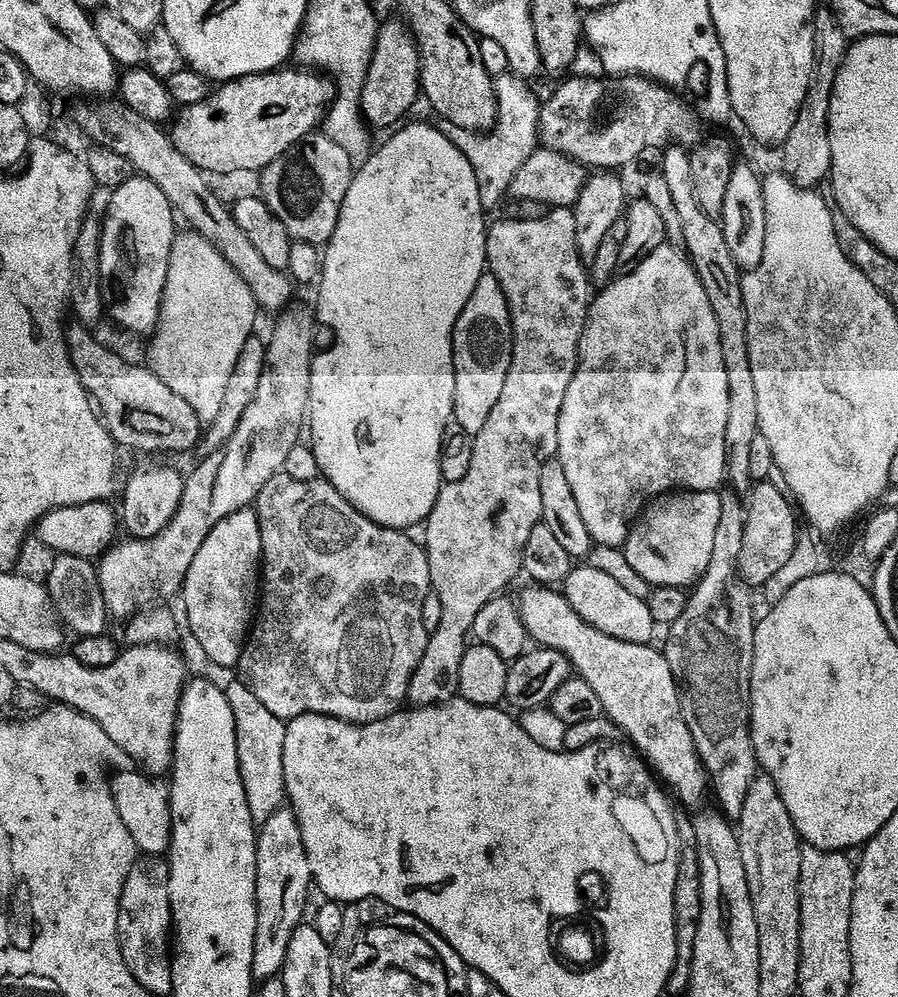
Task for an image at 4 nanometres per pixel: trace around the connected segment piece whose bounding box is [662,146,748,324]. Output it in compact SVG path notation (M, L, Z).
M668 146L664 152L664 173L662 179L670 186L670 194L674 198L674 206L678 206L678 214L682 218L684 243L696 273L702 278L702 286L706 286L706 294L710 298L710 306L714 306L714 318L718 324L748 324L746 306L742 286L744 276L742 270L734 262L732 251L728 249L726 234L720 220L712 220L698 206L698 198L694 194L694 178L692 177L692 157L684 146Z

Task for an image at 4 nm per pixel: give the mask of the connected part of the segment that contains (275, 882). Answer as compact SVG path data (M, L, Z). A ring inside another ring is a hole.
M285 806L259 829L256 842L258 930L254 946L253 981L275 980L283 973L290 942L305 923L308 891L313 891L313 888L314 881L310 862L306 858L306 846L302 842L302 830L296 821L296 813L291 807Z

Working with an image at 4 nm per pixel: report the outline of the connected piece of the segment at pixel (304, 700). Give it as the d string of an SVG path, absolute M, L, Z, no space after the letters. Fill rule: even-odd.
M281 474L274 477L270 482L266 482L263 488L259 489L254 505L254 511L260 529L262 530L262 550L264 558L262 561L262 595L258 601L258 615L254 621L254 627L250 633L250 643L245 647L244 657L240 659L238 672L241 672L243 683L247 684L248 689L254 694L254 698L258 698L258 702L262 702L262 706L266 706L266 710L270 710L270 714L274 714L274 718L285 722L291 722L298 719L300 716L326 716L333 720L342 720L346 724L354 724L357 726L376 726L387 716L392 716L400 708L400 703L404 699L409 699L410 689L412 687L412 677L416 675L421 661L423 661L424 653L428 650L428 641L430 639L429 629L424 629L424 599L430 596L432 592L432 574L430 562L428 561L428 553L423 547L420 548L411 540L411 535L405 534L403 531L394 528L379 528L374 522L370 522L358 510L354 510L354 506L350 506L350 502L346 502L346 498L342 498L342 494L338 494L338 490L334 490L334 486L325 482L323 479L316 478L313 484L307 484L304 480L295 480L289 474Z

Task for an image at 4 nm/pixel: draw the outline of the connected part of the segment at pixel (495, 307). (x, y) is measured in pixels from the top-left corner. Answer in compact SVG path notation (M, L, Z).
M486 274L476 287L476 293L472 295L472 301L464 307L464 312L456 323L456 333L452 335L452 361L456 367L456 411L454 413L455 427L460 427L465 437L475 438L482 430L486 430L486 424L490 422L490 416L494 414L494 408L504 393L506 380L512 369L512 353L516 350L516 333L512 326L512 308L508 299L504 297L502 286L496 281L496 277Z

